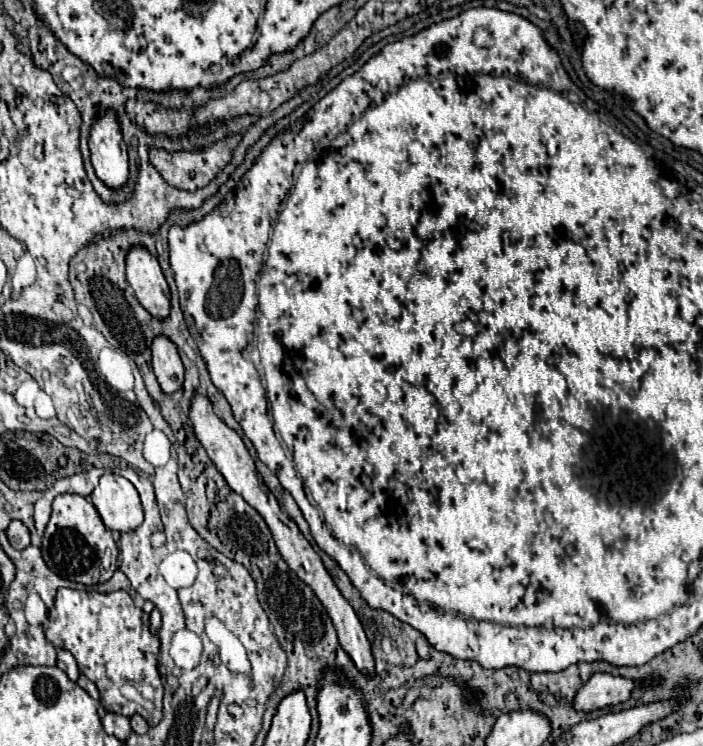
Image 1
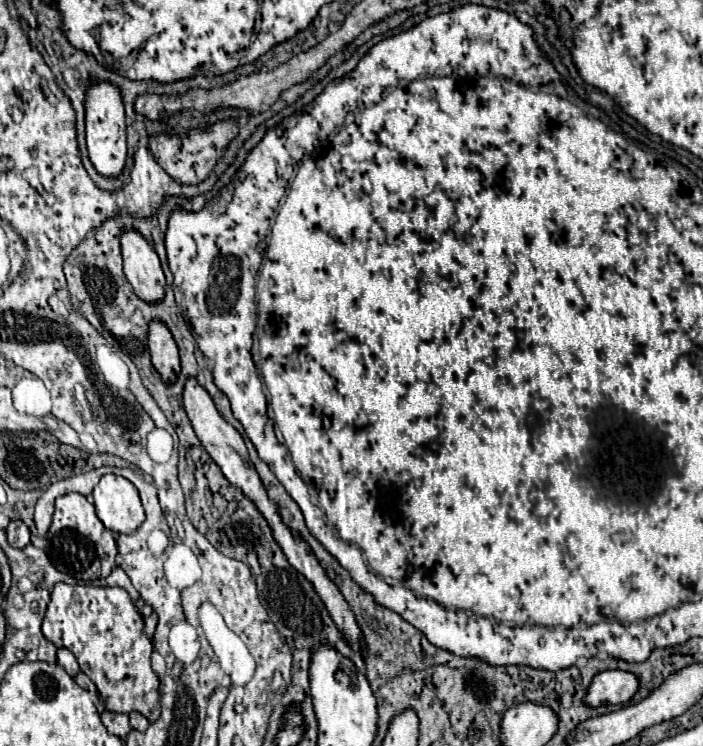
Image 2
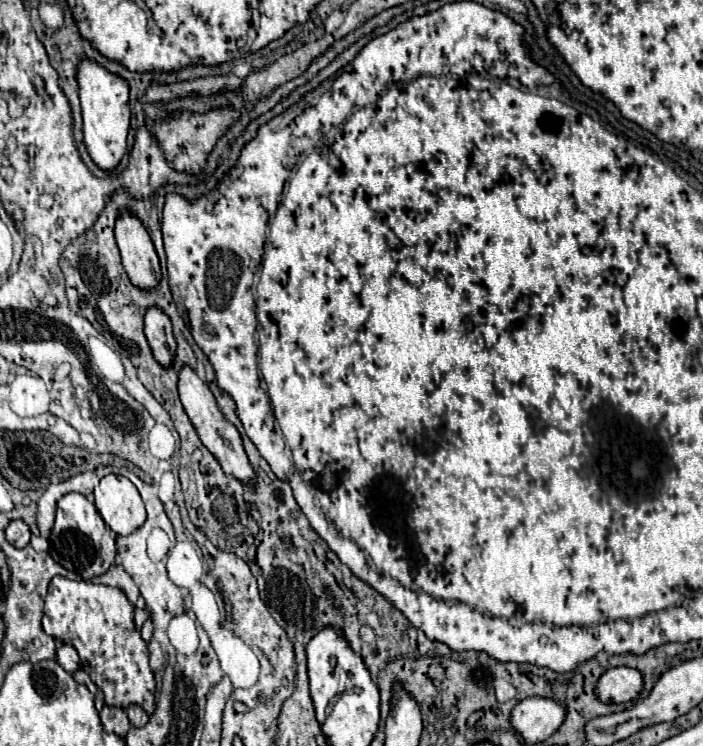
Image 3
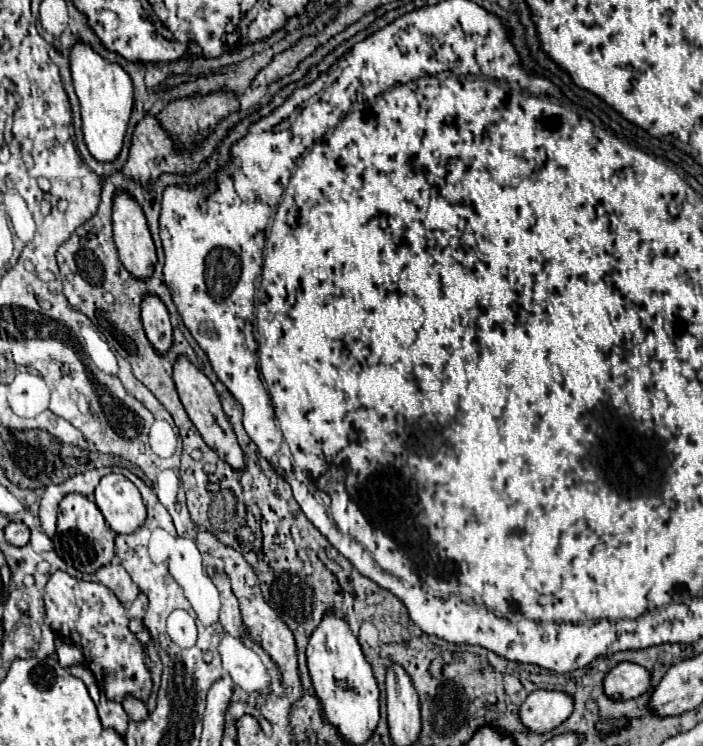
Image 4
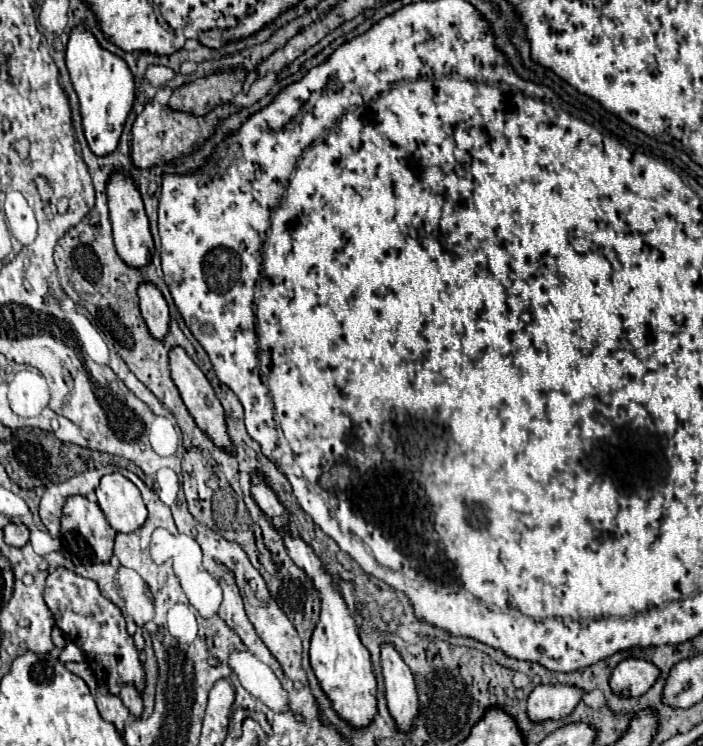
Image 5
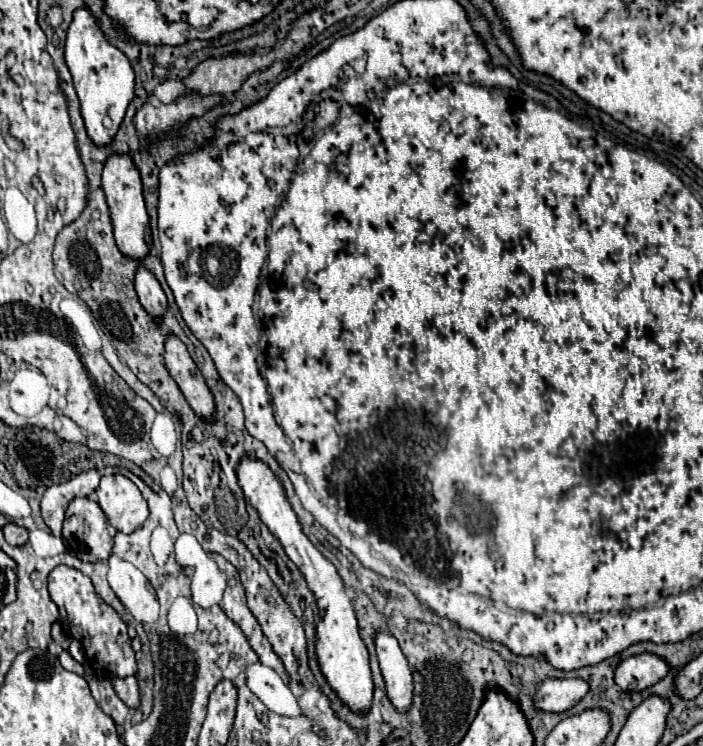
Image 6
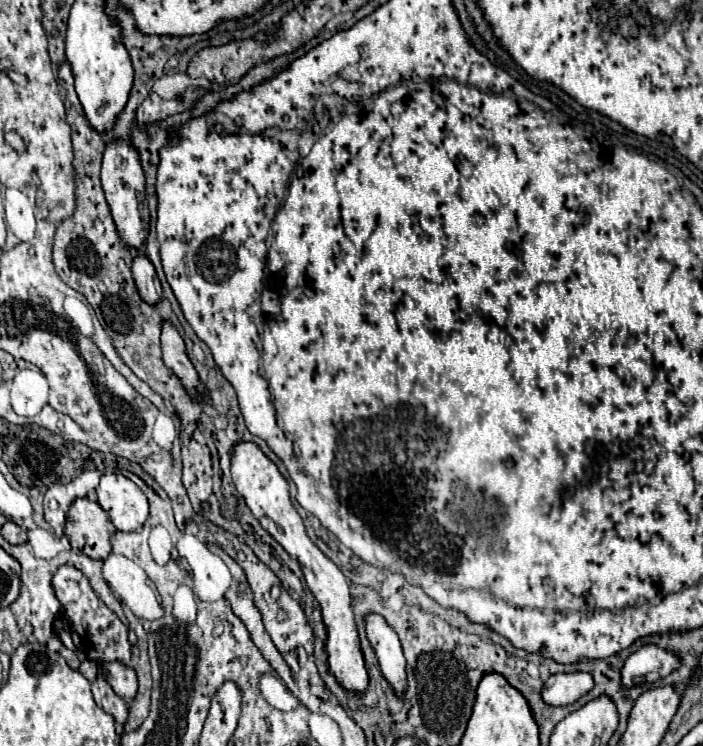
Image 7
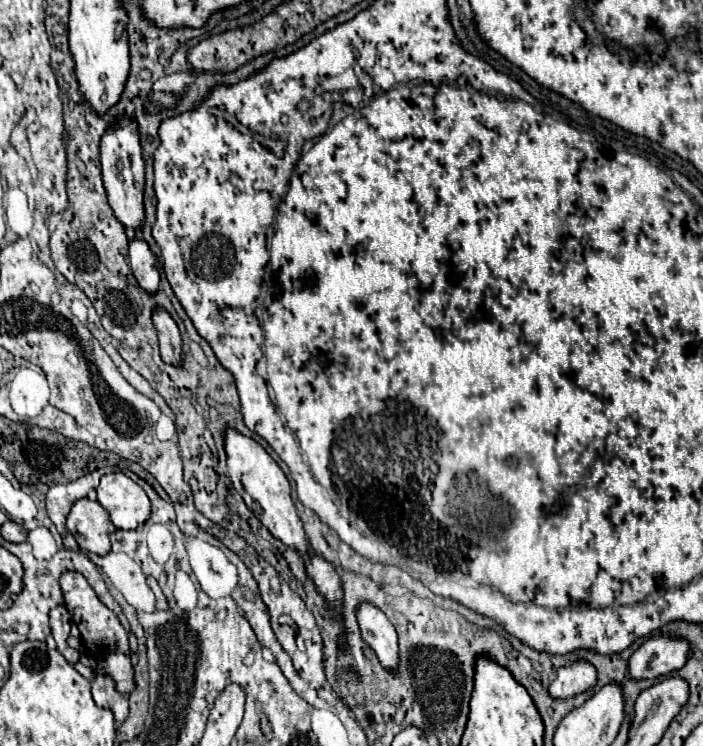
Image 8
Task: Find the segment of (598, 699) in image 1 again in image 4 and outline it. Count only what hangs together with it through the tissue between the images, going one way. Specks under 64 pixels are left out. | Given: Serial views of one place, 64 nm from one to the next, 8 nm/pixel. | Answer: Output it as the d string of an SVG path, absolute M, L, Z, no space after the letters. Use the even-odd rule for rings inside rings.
M620 662L608 672L604 680L604 690L612 700L638 698L648 688L650 688L650 672L634 662Z

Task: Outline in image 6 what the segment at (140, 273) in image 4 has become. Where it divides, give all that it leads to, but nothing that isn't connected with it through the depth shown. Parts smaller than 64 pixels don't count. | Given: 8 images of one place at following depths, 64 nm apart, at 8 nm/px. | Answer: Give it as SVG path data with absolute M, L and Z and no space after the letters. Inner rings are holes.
M112 154L102 172L102 188L106 194L106 202L110 206L110 216L114 224L114 238L118 248L130 258L144 258L152 246L148 212L142 196L142 178L130 154Z

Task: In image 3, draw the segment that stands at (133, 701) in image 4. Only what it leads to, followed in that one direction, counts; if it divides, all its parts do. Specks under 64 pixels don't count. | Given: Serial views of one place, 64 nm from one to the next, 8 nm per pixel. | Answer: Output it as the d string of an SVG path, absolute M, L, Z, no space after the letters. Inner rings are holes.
M130 704L128 708L126 708L126 714L128 714L128 718L130 718L130 724L134 724L134 726L144 726L146 722L148 722L148 714L140 708L140 706L136 706L136 704Z

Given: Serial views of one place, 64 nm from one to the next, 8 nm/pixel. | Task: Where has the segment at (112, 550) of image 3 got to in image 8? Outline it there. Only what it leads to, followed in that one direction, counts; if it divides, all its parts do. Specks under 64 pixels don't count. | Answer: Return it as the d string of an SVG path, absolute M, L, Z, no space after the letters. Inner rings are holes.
M80 498L70 510L66 526L82 550L98 556L110 552L110 518L100 502Z

